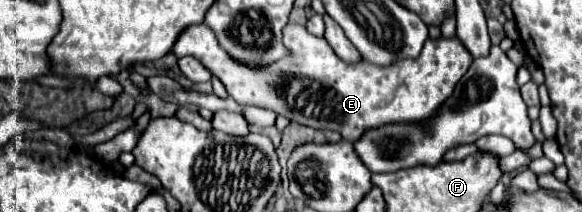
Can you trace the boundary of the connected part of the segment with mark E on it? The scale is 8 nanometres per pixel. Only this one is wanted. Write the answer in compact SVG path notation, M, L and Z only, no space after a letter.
M194 24L180 32L172 54L176 58L182 58L188 54L188 56L202 60L202 64L206 64L206 68L224 82L228 94L244 106L254 104L260 108L274 110L276 114L282 114L290 118L292 122L298 122L304 126L340 132L342 140L352 142L352 144L358 140L358 136L362 136L362 132L366 132L366 128L380 128L386 124L410 124L410 122L424 124L424 120L432 118L434 112L452 96L458 80L466 74L466 70L472 64L470 52L456 38L428 40L422 48L422 54L416 60L410 60L410 58L400 60L388 68L374 66L366 60L358 64L346 64L334 54L334 50L324 38L312 36L304 26L298 26L298 24L288 24L284 28L284 46L290 50L288 58L268 68L250 68L250 66L238 64L220 48L214 32L206 24Z

